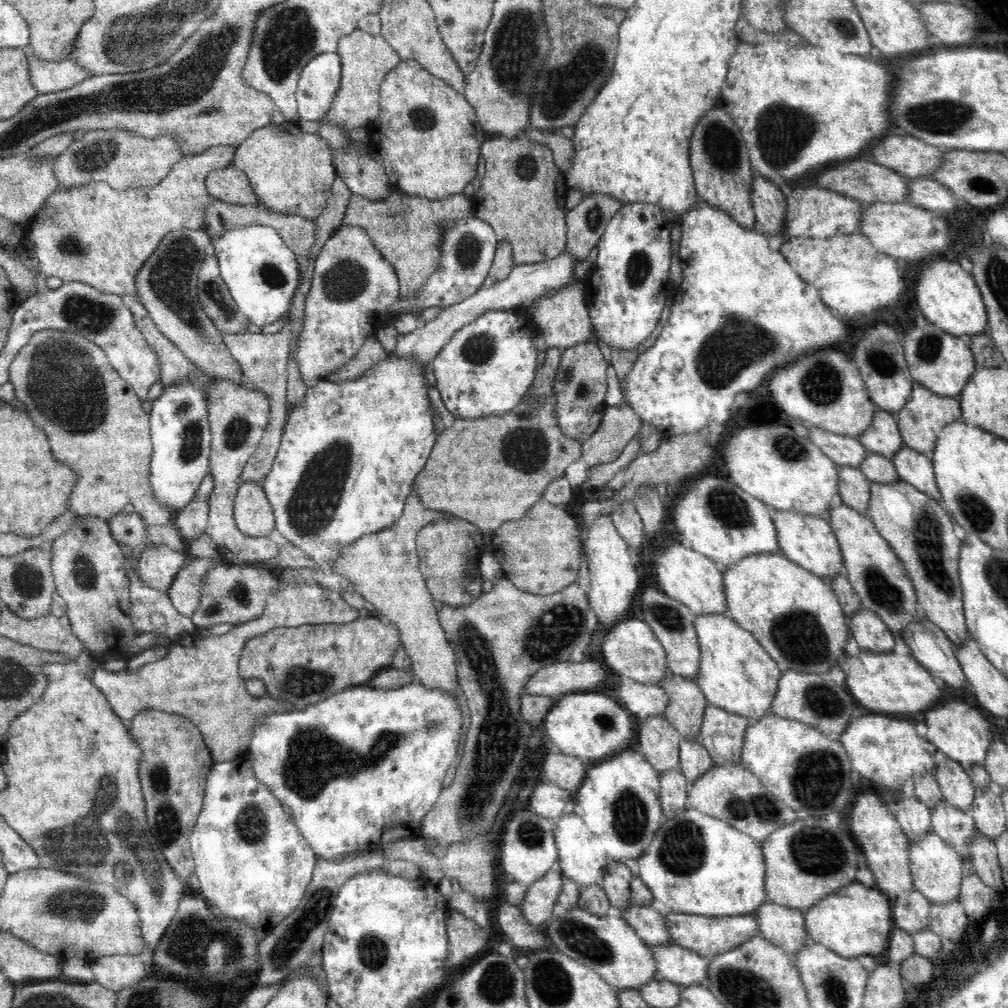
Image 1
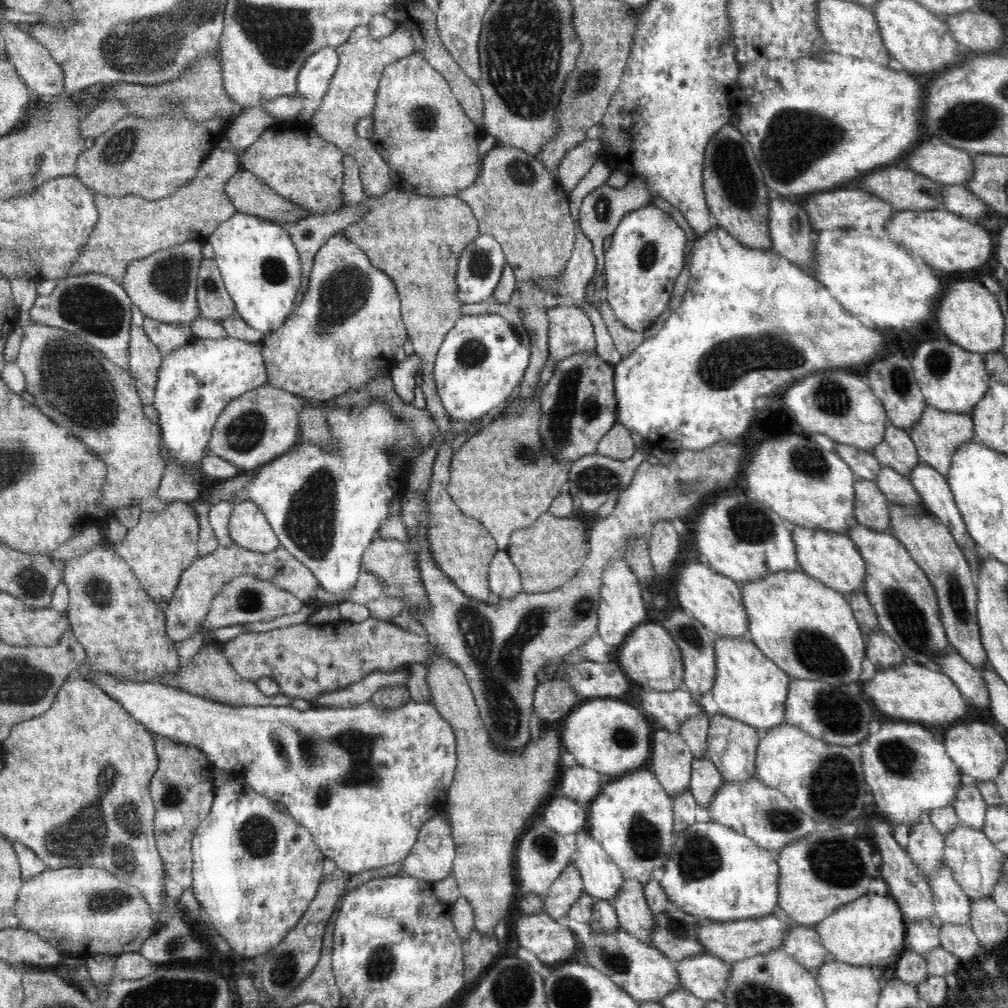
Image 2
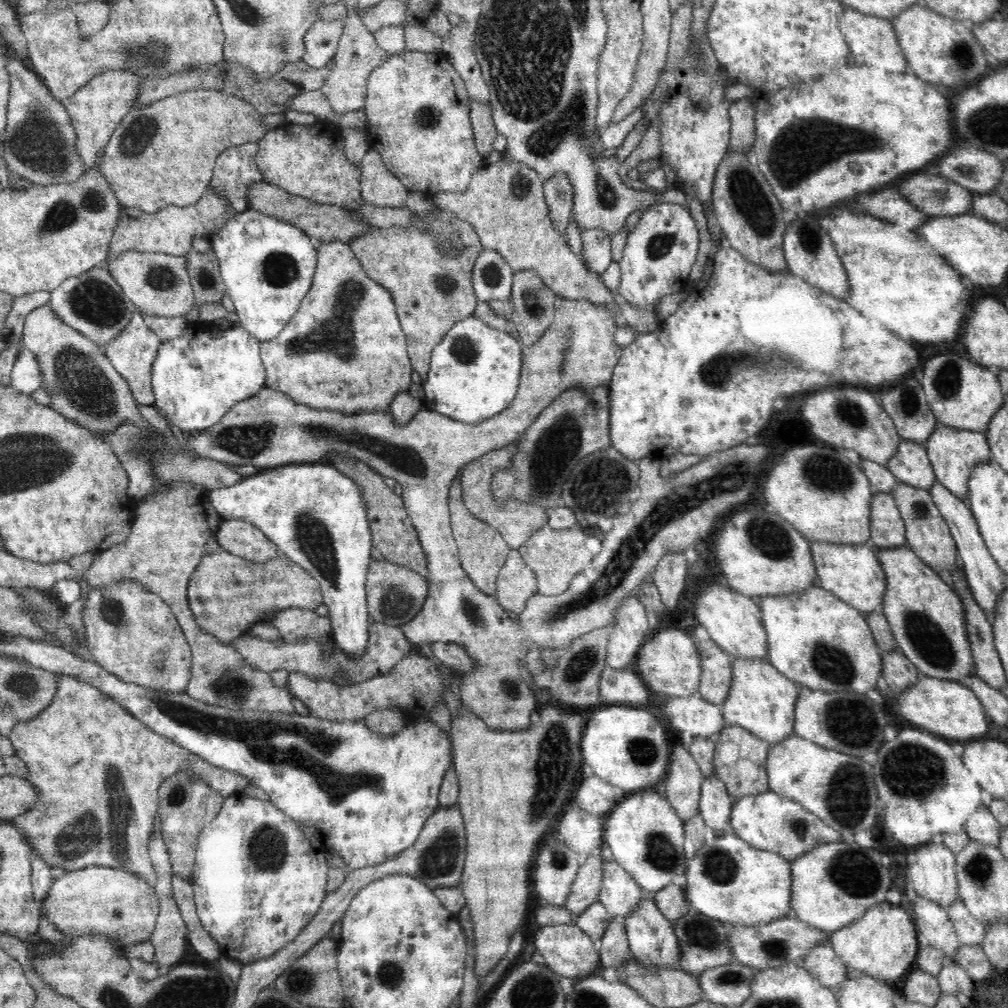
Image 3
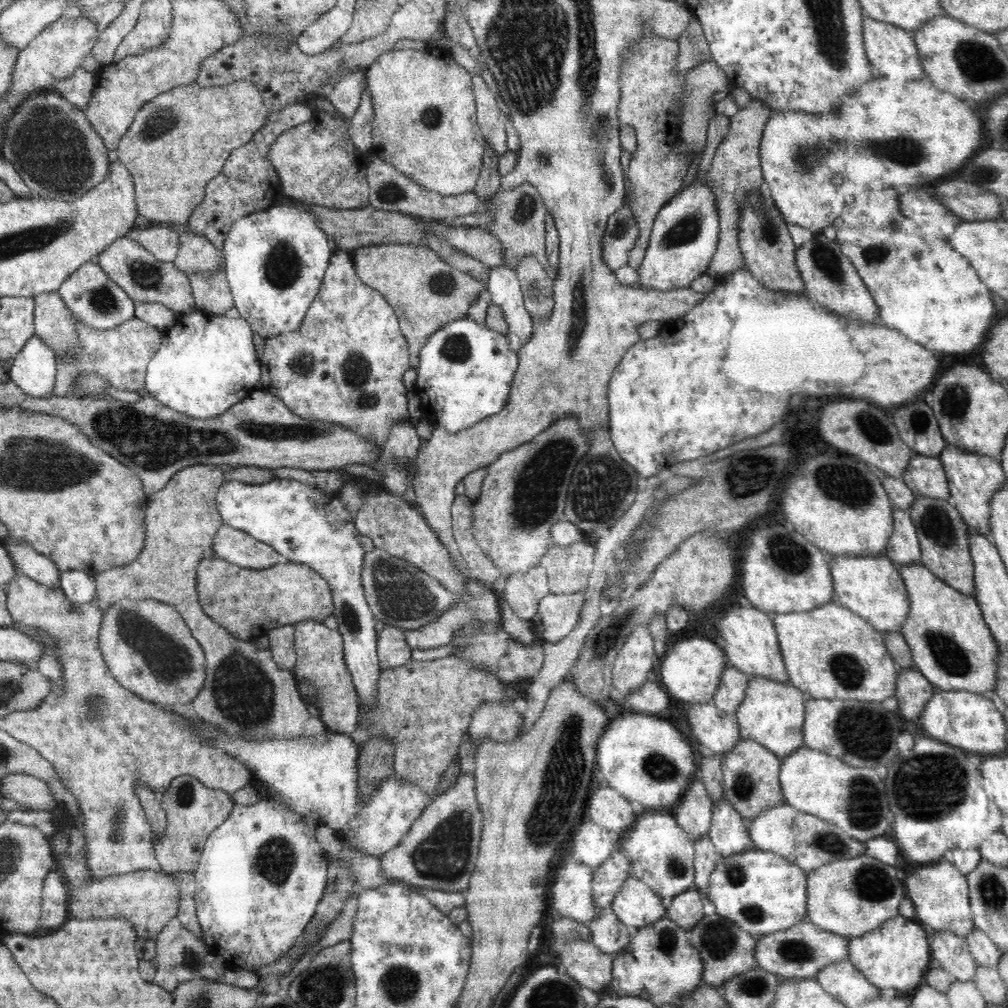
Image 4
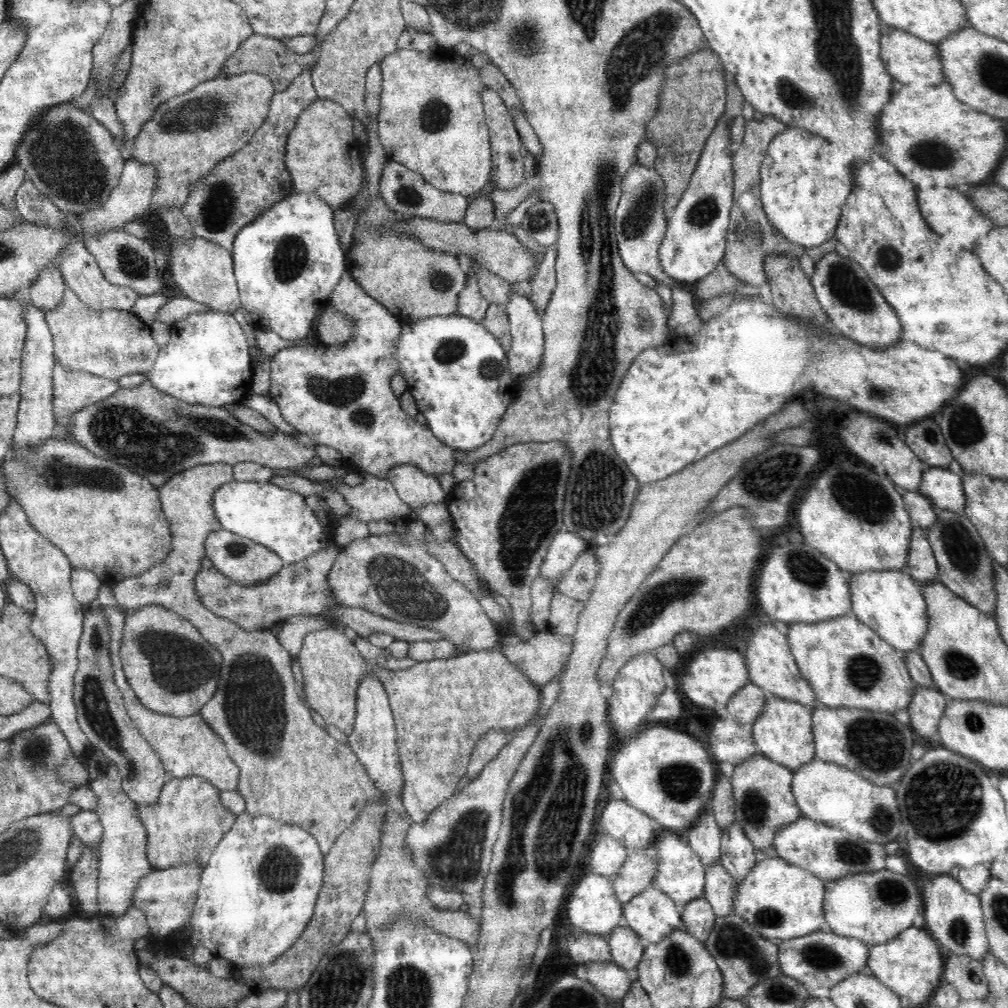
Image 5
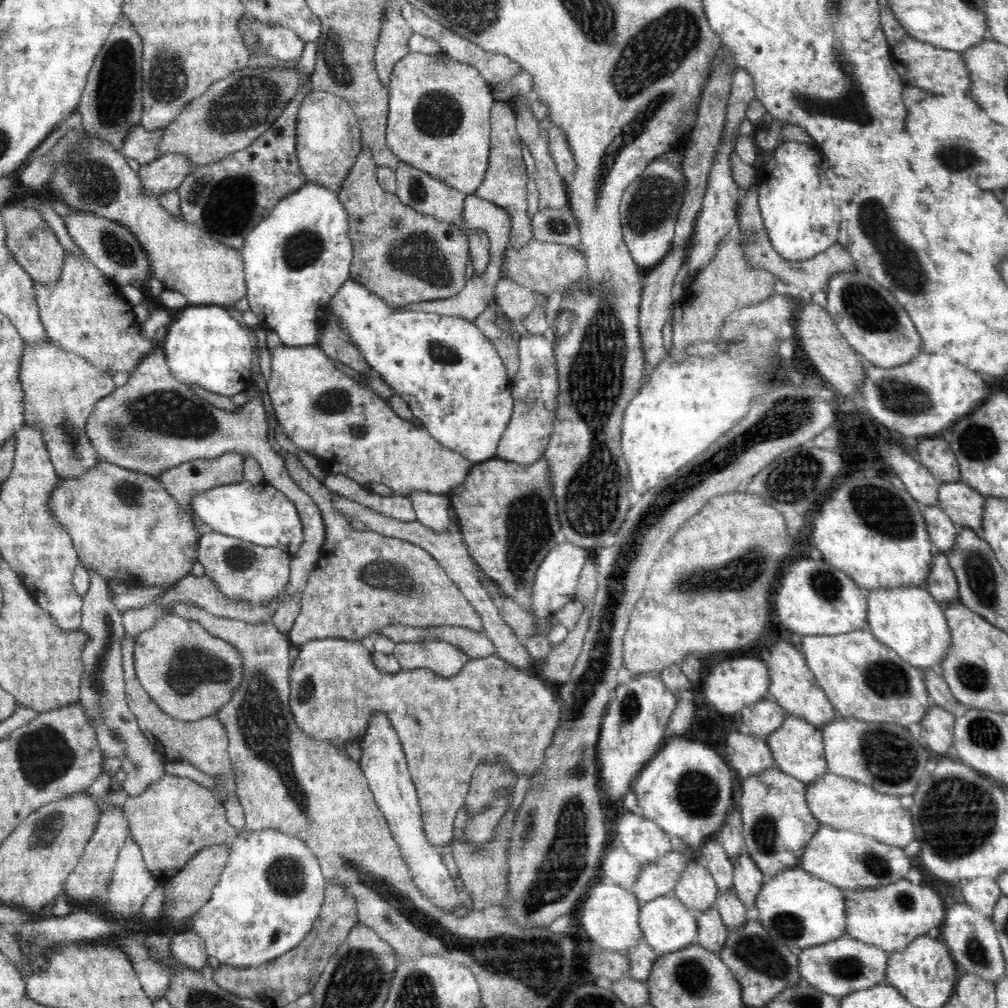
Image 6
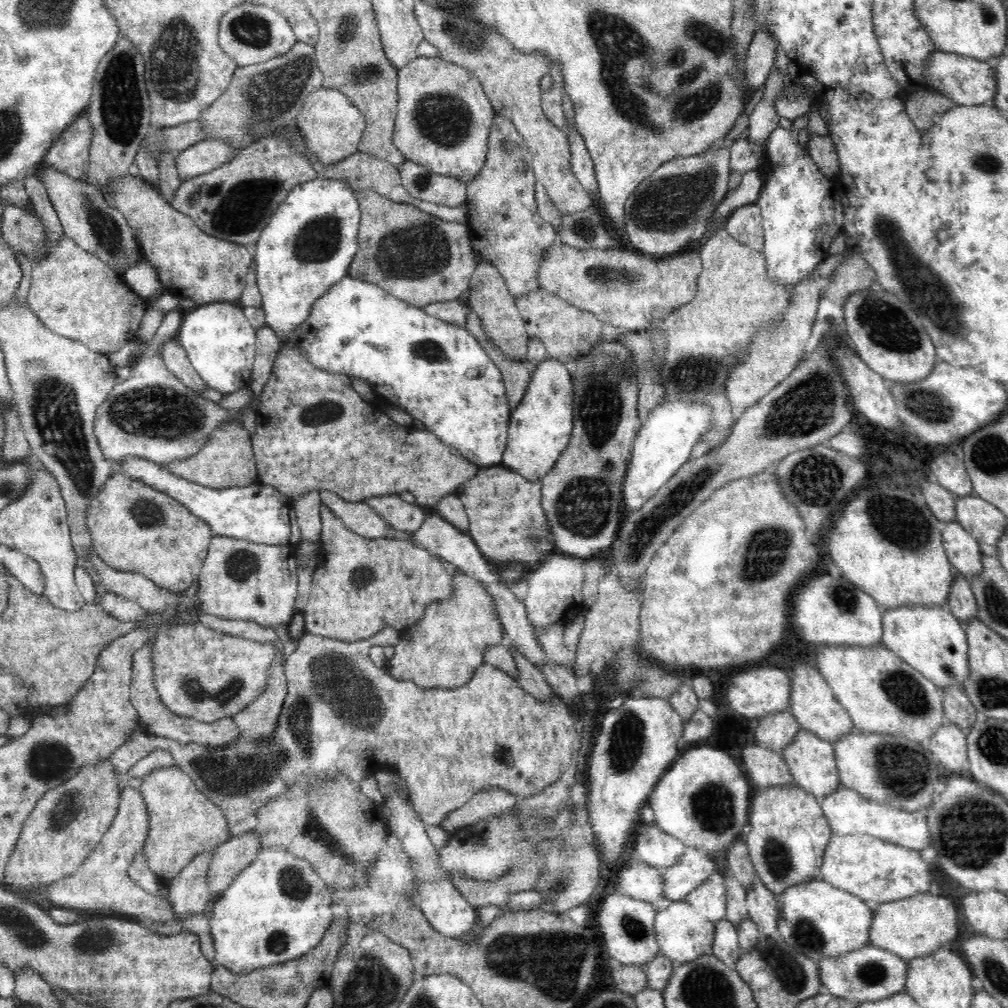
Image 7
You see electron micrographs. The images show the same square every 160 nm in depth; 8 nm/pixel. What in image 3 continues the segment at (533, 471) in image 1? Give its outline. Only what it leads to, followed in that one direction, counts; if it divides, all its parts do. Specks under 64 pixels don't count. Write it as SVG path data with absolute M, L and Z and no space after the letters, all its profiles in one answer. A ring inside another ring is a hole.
M534 269L514 274L511 300L515 318L536 342L555 320L555 293L546 286ZM510 442L500 450L492 450L492 452L484 454L478 460L472 460L470 464L464 466L460 479L462 498L470 513L476 515L476 518L488 523L488 525L496 527L496 530L500 531L500 534L512 549L519 549L534 532L540 530L549 521L548 510L545 510L539 504L522 504L513 500L508 500L506 504L499 504L492 496L493 476L500 469L507 469L508 465L511 464L512 455L515 455L517 451L516 443Z

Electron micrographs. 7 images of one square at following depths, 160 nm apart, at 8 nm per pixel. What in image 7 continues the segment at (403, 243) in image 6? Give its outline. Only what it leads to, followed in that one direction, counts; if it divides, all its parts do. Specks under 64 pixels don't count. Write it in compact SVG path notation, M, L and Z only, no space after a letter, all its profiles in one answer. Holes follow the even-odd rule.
M372 189L354 190L354 195L360 207L360 226L359 247L349 268L352 278L372 283L418 309L424 309L428 304L436 302L454 301L470 289L472 274L477 264L467 224L442 220L412 204L394 202Z

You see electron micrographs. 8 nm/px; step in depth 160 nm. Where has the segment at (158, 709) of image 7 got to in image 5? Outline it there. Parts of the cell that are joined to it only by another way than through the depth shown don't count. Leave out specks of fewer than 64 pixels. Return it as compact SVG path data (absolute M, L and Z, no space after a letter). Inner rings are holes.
M103 606L102 611L106 615L108 627L110 627L110 659L112 660L112 669L114 669L114 679L116 685L122 691L124 703L128 717L134 721L138 727L138 733L150 743L150 748L154 749L167 772L169 778L186 778L196 776L210 782L218 790L237 790L238 780L240 780L240 769L236 763L229 757L226 745L219 734L216 734L212 727L204 720L204 717L198 714L192 716L168 716L150 710L140 701L130 683L126 681L124 667L121 662L120 651L124 638L124 622L126 622L124 613L116 606Z

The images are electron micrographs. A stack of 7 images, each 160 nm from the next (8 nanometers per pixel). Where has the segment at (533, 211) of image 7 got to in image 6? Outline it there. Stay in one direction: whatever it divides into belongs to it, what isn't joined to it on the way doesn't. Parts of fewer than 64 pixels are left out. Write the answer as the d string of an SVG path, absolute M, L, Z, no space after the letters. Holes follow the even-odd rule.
M494 101L491 108L491 149L489 165L484 180L472 191L482 200L487 200L509 214L509 241L507 248L522 248L534 239L532 217L528 216L528 198L526 197L527 166L522 156L521 138L517 133L518 118L515 112L502 101Z

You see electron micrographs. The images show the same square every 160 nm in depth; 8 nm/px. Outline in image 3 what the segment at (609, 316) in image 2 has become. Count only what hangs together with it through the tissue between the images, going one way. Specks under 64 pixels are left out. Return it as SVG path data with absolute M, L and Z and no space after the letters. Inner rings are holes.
M503 157L496 164L488 163L480 168L464 192L436 193L431 197L442 210L449 210L469 222L483 248L500 253L515 273L534 269L556 297L572 302L588 300L599 306L607 306L617 325L626 324L614 296L600 281L598 274L589 272L566 245L563 236L552 226L543 186L544 182L535 170Z

